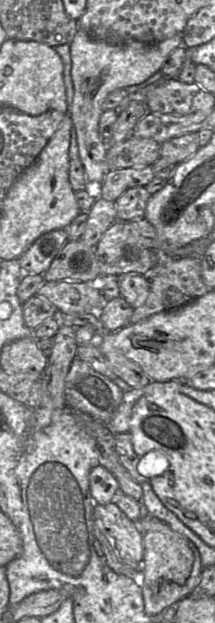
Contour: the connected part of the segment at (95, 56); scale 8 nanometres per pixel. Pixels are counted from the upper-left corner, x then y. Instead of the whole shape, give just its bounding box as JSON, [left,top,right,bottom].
[69,29,182,184]

